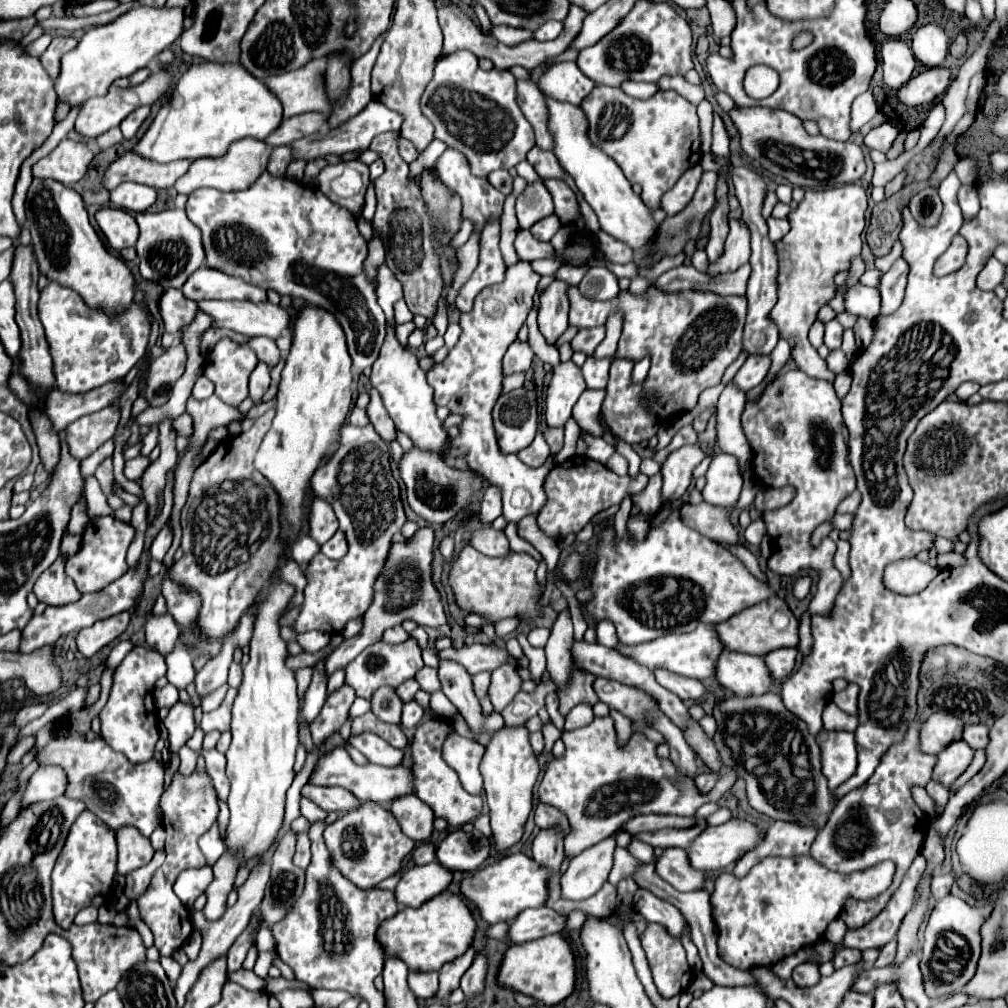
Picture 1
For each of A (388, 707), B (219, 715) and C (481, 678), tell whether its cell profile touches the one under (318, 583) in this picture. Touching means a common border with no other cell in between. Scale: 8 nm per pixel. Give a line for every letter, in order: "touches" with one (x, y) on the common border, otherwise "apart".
A: apart
B: apart
C: apart

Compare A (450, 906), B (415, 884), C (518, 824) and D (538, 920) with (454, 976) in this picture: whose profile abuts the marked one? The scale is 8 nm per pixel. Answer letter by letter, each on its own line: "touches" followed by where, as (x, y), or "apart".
A: touches (453, 959)
B: apart
C: apart
D: apart

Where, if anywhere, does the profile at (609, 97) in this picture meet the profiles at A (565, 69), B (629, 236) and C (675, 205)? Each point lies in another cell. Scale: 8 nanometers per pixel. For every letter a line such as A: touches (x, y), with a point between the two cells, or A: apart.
A: touches (587, 94)
B: touches (602, 149)
C: touches (676, 181)

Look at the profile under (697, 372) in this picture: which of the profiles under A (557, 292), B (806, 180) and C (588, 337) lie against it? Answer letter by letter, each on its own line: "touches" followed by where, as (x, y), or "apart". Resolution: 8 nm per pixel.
A: touches (569, 305)
B: apart
C: touches (592, 326)

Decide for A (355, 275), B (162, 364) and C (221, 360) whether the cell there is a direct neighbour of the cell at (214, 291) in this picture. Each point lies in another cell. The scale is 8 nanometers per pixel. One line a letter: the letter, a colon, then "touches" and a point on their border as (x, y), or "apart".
A: touches (236, 276)
B: apart
C: apart

